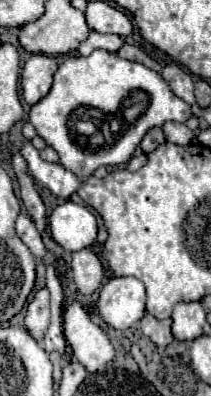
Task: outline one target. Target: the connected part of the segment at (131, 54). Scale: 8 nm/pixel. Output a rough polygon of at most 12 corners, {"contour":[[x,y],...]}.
{"contour":[[122,45],[118,55],[162,71],[162,65],[134,45]]}

